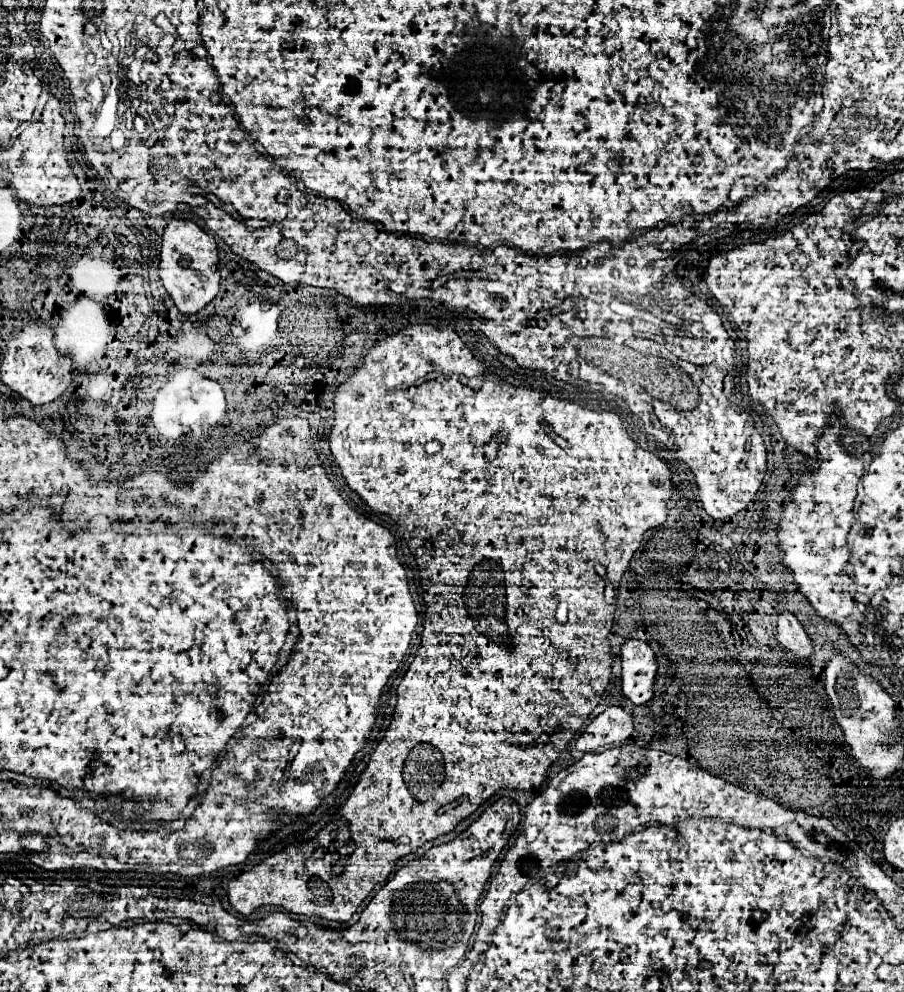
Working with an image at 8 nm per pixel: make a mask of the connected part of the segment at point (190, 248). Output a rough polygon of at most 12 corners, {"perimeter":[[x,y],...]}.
{"perimeter":[[192,220],[162,234],[160,280],[182,314],[220,288],[214,236]]}

